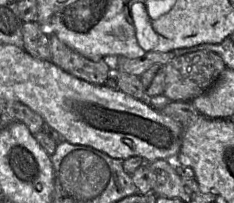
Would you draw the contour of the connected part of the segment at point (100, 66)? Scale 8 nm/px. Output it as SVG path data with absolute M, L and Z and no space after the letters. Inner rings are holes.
M49 33L51 62L73 76L96 85L103 85L109 77L110 61L94 61L77 53L56 35Z

